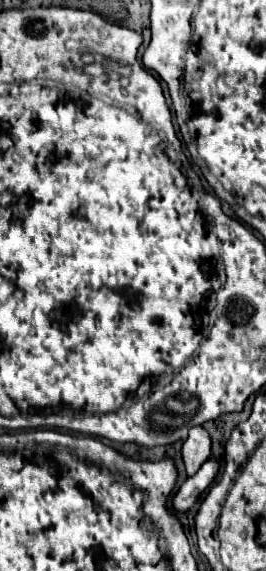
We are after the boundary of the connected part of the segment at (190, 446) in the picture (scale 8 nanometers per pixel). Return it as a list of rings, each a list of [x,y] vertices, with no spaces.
[[[193,426],[189,430],[187,440],[183,442],[183,460],[185,460],[187,476],[195,474],[209,456],[211,456],[211,438],[207,430],[201,426]]]

